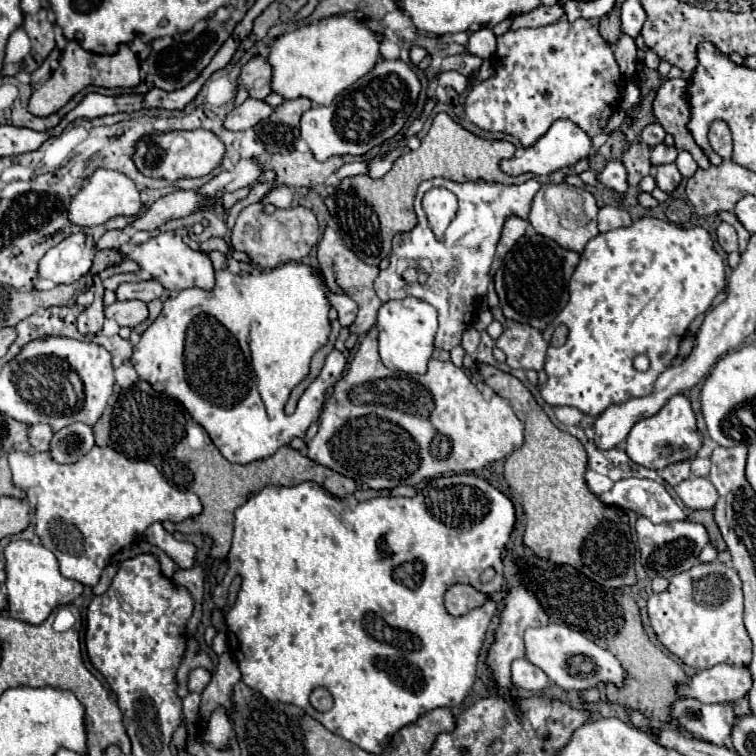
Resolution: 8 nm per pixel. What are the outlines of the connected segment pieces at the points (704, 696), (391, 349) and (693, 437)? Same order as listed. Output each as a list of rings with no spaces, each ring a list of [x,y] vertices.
[[[722,663],[700,671],[688,685],[682,685],[678,693],[702,703],[730,703],[746,697],[748,689],[752,689],[752,673],[748,673],[748,667]]]
[[[406,297],[402,301],[388,301],[378,311],[378,351],[382,363],[388,369],[404,371],[404,373],[426,373],[428,359],[434,351],[434,335],[438,329],[436,309],[426,301],[416,297]]]
[[[682,393],[674,395],[656,415],[638,421],[626,437],[628,457],[648,469],[664,469],[672,463],[692,461],[702,447],[702,433],[696,429],[696,415],[692,411],[690,399]]]

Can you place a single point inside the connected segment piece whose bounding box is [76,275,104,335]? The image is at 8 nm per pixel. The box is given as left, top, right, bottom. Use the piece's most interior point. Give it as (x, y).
(90, 321)

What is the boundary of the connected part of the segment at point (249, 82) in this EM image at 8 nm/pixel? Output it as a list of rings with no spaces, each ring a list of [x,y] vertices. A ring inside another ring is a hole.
[[[252,57],[242,67],[240,83],[248,89],[250,97],[266,99],[272,93],[272,65],[262,57]]]

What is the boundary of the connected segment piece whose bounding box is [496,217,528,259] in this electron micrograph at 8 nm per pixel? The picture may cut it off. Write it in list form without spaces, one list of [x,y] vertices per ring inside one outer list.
[[[510,217],[508,221],[506,221],[506,225],[504,225],[504,231],[502,231],[502,239],[500,239],[500,243],[498,243],[498,251],[496,251],[496,255],[502,259],[508,251],[510,251],[510,247],[524,235],[524,231],[526,231],[526,221],[522,221],[522,219],[518,219],[518,217]]]

